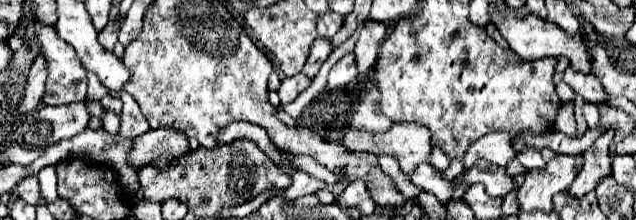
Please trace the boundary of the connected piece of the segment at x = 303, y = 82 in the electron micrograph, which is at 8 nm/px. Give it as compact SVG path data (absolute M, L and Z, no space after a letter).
M297 73L293 77L285 77L281 81L281 87L279 87L279 97L281 97L281 105L287 105L287 103L293 103L307 87L311 85L311 79L303 73Z

